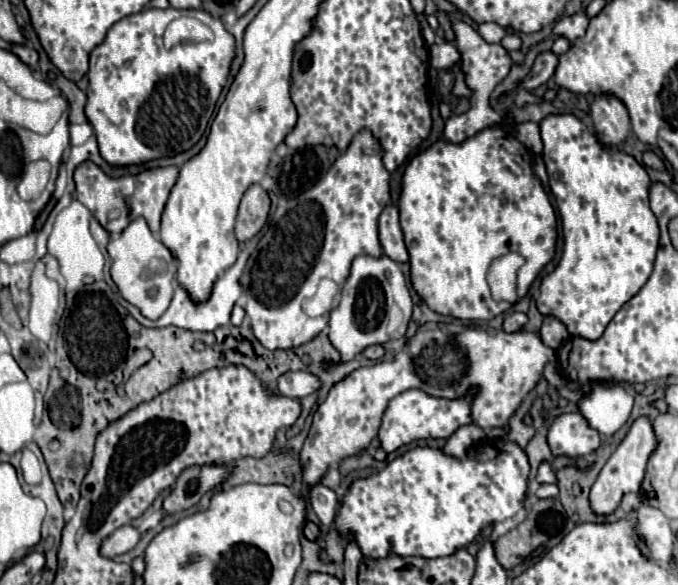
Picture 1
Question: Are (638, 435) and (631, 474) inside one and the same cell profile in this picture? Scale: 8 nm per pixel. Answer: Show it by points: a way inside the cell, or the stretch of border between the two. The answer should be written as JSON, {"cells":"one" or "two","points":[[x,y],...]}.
{"cells":"one","points":[[632,455]]}

